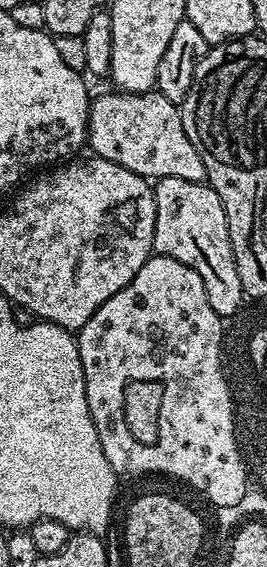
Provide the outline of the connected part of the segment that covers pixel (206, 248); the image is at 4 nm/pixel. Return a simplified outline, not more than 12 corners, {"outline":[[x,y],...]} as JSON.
{"outline":[[161,177],[153,250],[230,287],[226,211],[212,186]]}

